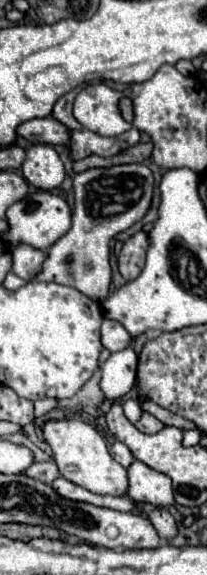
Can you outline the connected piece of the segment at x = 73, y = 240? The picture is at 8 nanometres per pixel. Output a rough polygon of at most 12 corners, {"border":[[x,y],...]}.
{"border":[[141,163],[73,177],[69,233],[39,281],[109,295],[109,239],[141,221],[155,179]]}

